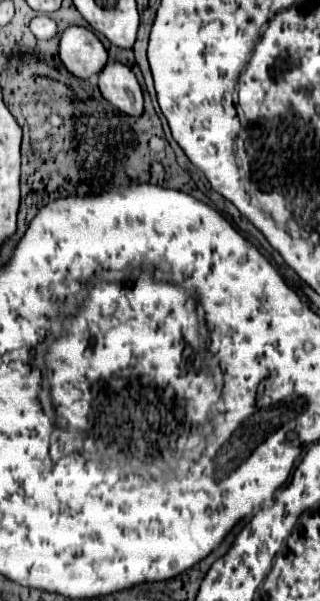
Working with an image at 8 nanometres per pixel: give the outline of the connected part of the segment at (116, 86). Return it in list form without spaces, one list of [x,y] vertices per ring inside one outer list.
[[[110,61],[106,63],[104,71],[100,71],[98,87],[116,109],[128,113],[128,115],[140,115],[144,109],[144,97],[140,83],[132,69],[124,63]]]

